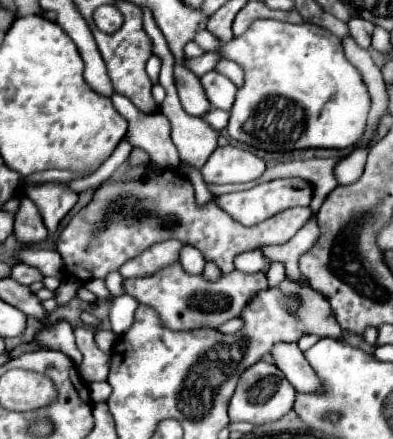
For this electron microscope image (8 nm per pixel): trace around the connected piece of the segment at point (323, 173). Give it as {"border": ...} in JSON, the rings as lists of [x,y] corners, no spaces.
{"border":[[[307,159],[307,161],[287,161],[279,163],[279,169],[269,167],[259,181],[271,181],[271,179],[283,179],[283,177],[299,177],[313,185],[313,201],[311,211],[319,211],[323,197],[337,185],[335,177],[331,175],[331,167],[337,163],[337,159]]]}

